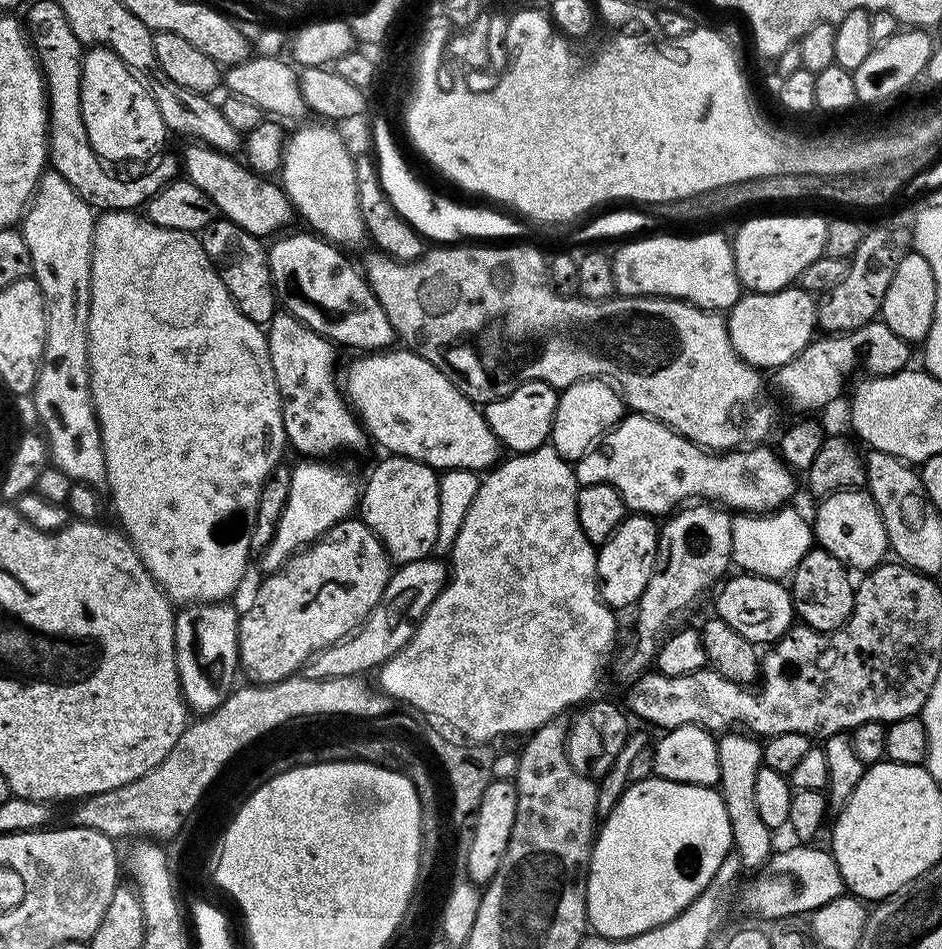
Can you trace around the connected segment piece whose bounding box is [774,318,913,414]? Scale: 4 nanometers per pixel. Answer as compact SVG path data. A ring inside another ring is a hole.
M877 318L866 326L855 328L852 332L841 332L839 334L820 334L808 343L801 352L790 362L786 362L781 368L775 369L776 384L784 391L784 396L796 408L802 408L803 413L812 414L815 408L824 408L827 404L832 404L840 396L840 391L844 388L844 379L851 374L855 368L864 368L869 377L880 377L896 375L907 369L910 362L908 359L912 356L913 345L907 340L898 338L890 326L886 326L883 320Z

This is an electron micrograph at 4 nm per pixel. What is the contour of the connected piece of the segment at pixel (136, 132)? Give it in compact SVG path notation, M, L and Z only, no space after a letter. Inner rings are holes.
M92 46L85 51L80 105L88 141L101 160L144 160L161 151L166 129L162 114L158 114L158 102L143 79L109 48Z

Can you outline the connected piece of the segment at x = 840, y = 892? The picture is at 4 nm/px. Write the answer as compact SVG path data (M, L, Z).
M796 846L785 852L773 851L768 863L755 873L748 884L748 908L764 922L783 916L801 916L818 911L826 902L845 895L844 879L838 870L838 862L827 847Z

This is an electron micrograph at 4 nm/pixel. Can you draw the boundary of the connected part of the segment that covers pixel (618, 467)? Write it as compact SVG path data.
M632 412L625 415L624 419L619 420L616 425L607 432L606 435L600 439L599 442L594 444L581 460L575 461L574 471L576 474L577 485L583 486L586 484L608 484L614 490L618 490L620 497L624 499L625 509L629 513L639 514L641 516L651 516L653 518L664 518L669 514L677 511L681 506L687 505L689 502L715 502L717 505L723 506L725 509L731 510L736 514L763 514L765 512L774 512L778 508L785 507L789 503L788 500L796 492L796 480L791 468L785 464L779 451L775 447L768 448L769 446L749 446L739 450L730 452L713 452L699 448L694 442L690 442L685 436L680 436L670 426L666 426L662 422L658 422L649 416L643 416L641 412Z

